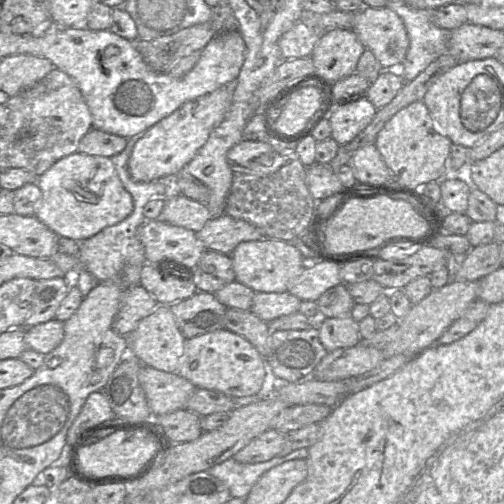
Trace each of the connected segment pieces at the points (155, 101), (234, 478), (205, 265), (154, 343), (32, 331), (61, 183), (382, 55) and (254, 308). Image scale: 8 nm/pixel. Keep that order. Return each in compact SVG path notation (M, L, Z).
M83 24L77 25L75 27L69 27L69 28L56 28L53 31L44 34L42 36L33 36L31 34L12 34L12 33L6 33L6 39L10 41L10 55L13 54L31 54L34 56L39 56L48 59L55 68L58 68L59 70L67 73L77 84L79 87L82 96L90 110L91 116L92 116L92 126L93 128L99 129L101 131L122 136L125 138L134 136L135 134L138 134L140 132L145 132L148 128L150 128L152 125L163 119L164 117L168 116L175 110L177 110L179 107L181 107L184 103L195 100L203 95L206 95L208 93L211 93L218 89L219 87L232 82L236 80L241 67L244 63L245 57L246 57L246 44L244 39L242 38L241 34L237 30L228 31L228 32L222 32L222 33L216 33L215 36L207 43L207 45L201 50L200 59L196 63L196 65L193 67L193 69L188 72L186 75L184 75L181 78L174 78L167 73L162 72L156 72L153 70L144 60L142 55L137 51L137 49L134 47L133 42L115 34L111 30L90 30L86 28Z
M299 448L286 456L276 456L268 461L253 464L240 463L231 457L206 472L219 479L228 488L231 498L245 499L254 484L269 469L286 461L307 459L308 454L308 448Z
M206 249L191 270L198 291L217 292L225 285L236 281L230 255Z
M159 304L129 335L124 337L128 342L128 353L135 356L142 364L164 372L177 373L184 354L186 338L179 330L169 306Z
M52 319L32 327L25 327L24 341L28 349L48 354L60 345L64 338L64 322Z
M78 151L56 161L37 178L41 198L34 214L60 237L82 240L125 219L133 210L131 195L125 190L109 157Z
M363 7L355 12L352 30L363 46L374 54L383 70L402 65L409 48L409 38L403 20L390 8Z
M255 292L250 311L265 322L299 311L301 300L289 293Z

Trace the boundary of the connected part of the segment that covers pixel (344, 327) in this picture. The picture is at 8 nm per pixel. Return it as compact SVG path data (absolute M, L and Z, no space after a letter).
M351 316L319 318L318 331L327 352L356 346L361 340L359 324Z

